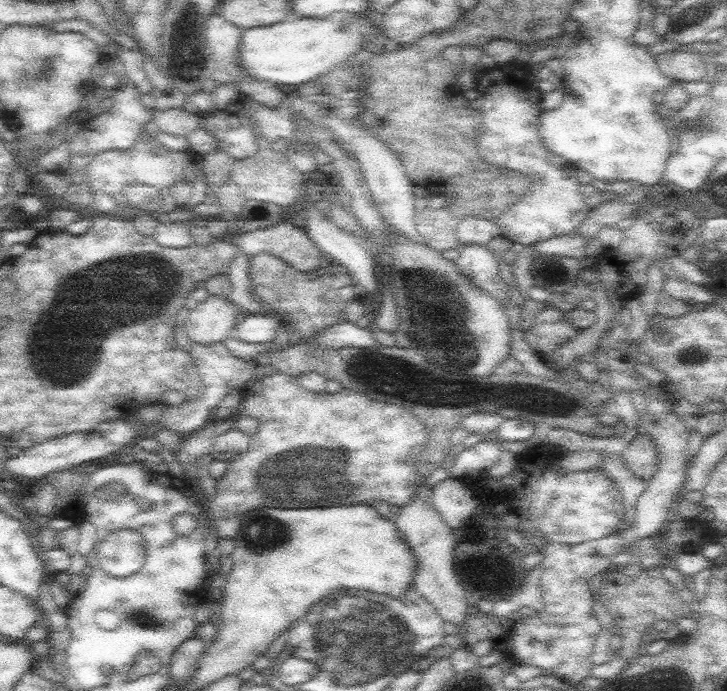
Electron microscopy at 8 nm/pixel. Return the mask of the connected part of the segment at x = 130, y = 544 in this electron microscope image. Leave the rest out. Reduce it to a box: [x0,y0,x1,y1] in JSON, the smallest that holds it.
[96,529,147,579]

